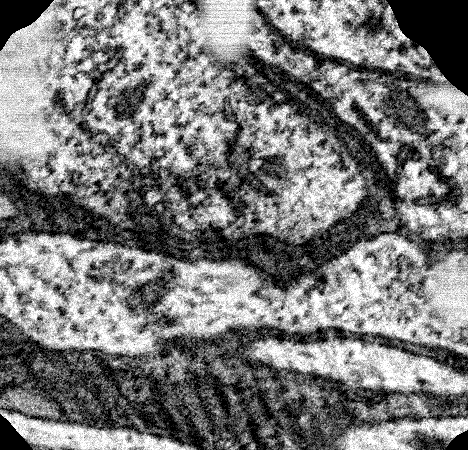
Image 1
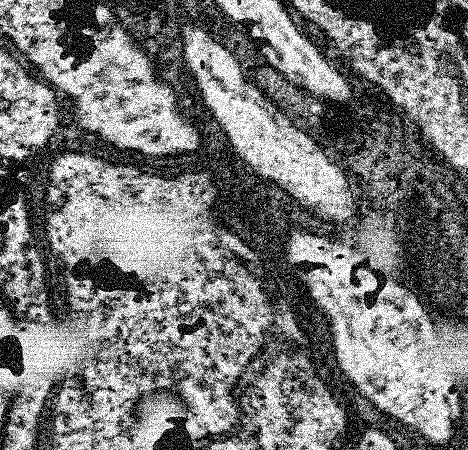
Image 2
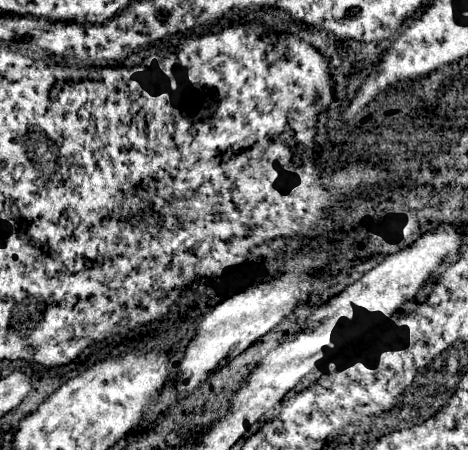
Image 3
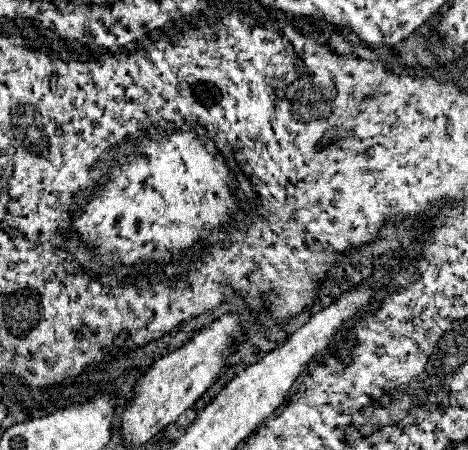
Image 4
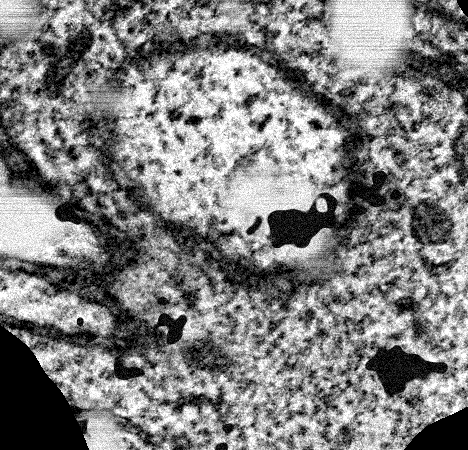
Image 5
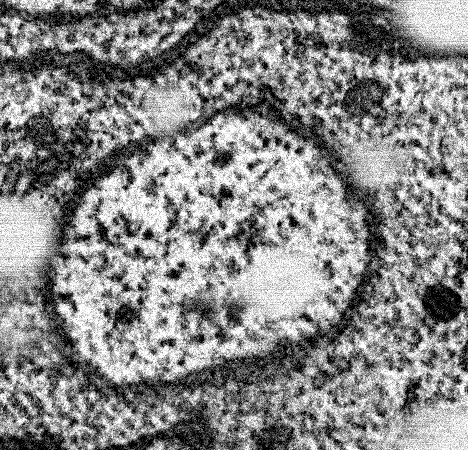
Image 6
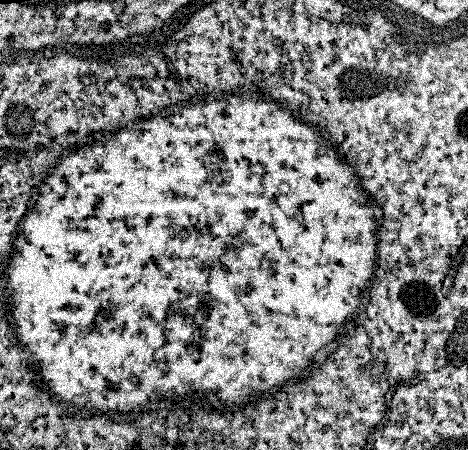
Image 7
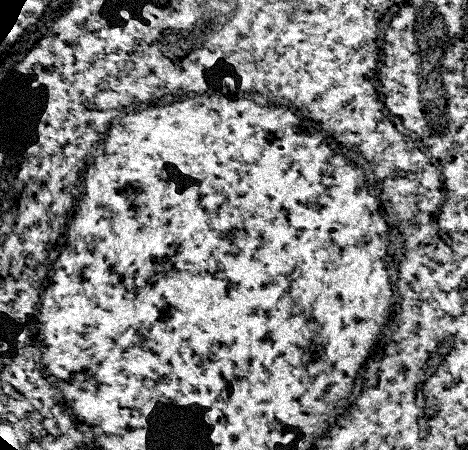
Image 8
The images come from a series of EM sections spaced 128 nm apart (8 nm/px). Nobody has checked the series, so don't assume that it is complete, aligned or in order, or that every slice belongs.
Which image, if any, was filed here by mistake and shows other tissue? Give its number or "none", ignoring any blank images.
none

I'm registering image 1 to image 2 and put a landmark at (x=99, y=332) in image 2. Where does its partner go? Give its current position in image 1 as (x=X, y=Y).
(x=241, y=95)

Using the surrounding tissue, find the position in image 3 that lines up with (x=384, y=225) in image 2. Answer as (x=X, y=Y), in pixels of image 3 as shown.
(x=232, y=363)

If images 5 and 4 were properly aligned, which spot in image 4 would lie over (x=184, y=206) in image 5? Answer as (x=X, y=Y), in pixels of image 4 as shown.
(x=183, y=283)

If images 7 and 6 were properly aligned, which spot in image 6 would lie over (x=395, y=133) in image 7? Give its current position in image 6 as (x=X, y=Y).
(x=414, y=134)

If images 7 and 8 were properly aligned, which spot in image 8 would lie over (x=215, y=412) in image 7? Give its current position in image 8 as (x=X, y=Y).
(x=342, y=370)

